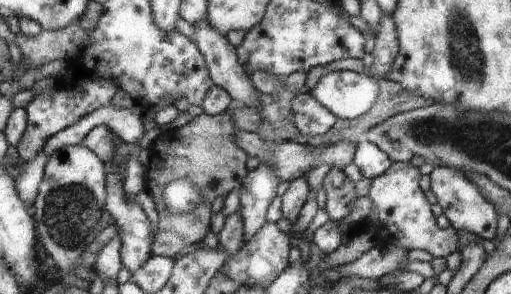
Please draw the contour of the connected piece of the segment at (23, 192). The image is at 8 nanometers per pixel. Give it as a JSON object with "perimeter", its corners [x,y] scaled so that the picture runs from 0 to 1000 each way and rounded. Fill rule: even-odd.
{"perimeter":[[[78,514],[70,537],[43,551],[41,588],[31,609],[31,639],[35,663],[53,704],[67,701],[70,673],[74,673],[76,633],[84,612],[92,551],[98,544],[94,527]]]}

